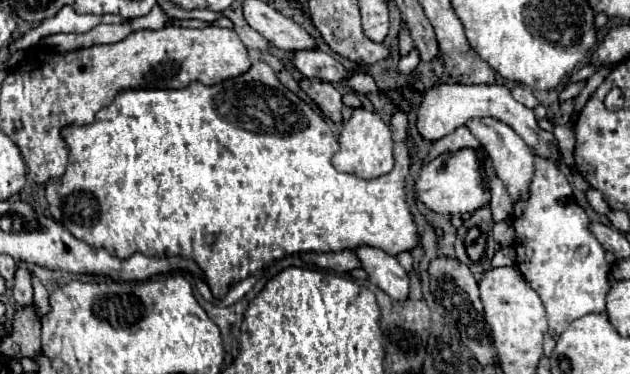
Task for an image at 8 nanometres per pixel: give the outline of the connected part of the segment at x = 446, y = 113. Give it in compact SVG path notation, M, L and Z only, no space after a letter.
M460 83L432 85L430 89L426 89L422 93L420 105L416 109L416 127L424 141L438 141L444 135L452 133L454 129L466 125L466 121L472 117L494 117L494 119L510 125L524 139L524 143L532 149L532 153L538 153L542 157L550 157L550 159L558 159L556 137L548 131L542 131L536 123L532 109L514 101L514 97L510 95L510 91L504 85L464 85Z

